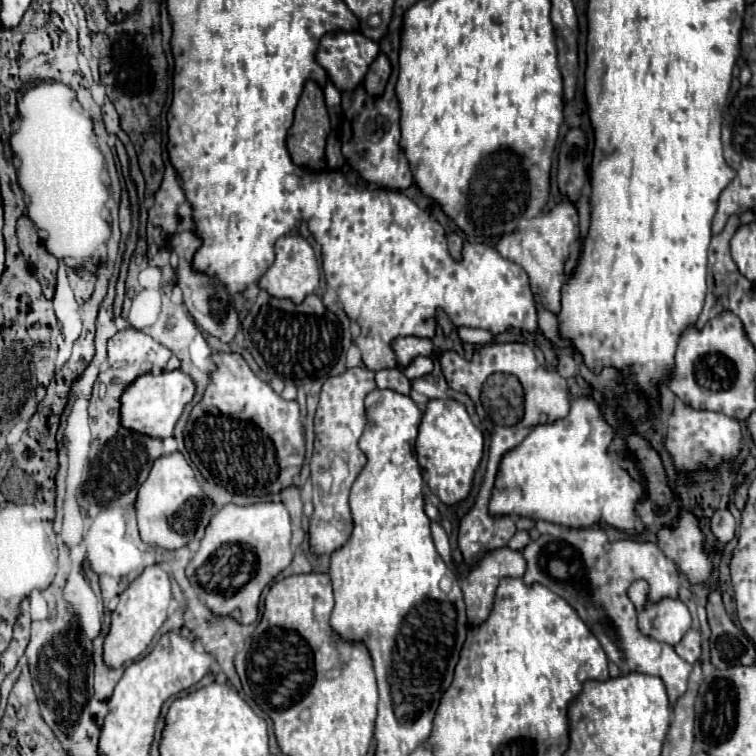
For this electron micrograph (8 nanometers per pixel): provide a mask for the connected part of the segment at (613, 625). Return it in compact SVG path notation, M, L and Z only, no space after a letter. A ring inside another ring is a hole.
M601 527L569 529L559 535L541 535L523 549L527 571L523 575L525 585L541 583L559 597L563 597L575 613L585 621L589 631L601 643L609 661L613 661L621 673L643 673L661 677L667 689L669 705L687 691L687 677L691 665L681 659L667 643L659 643L649 635L643 635L637 627L637 609L627 597L627 589L633 581L643 579L649 583L647 599L657 603L665 597L677 597L679 571L653 541L619 539L609 541ZM603 555L603 571L601 571Z

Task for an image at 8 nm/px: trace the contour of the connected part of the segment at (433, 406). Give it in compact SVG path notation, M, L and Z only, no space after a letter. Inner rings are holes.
M455 399L429 401L419 425L415 453L423 471L423 479L429 485L431 493L435 493L447 505L463 501L471 491L475 469L483 457L483 443L483 433L471 423L471 417L467 415L463 403Z

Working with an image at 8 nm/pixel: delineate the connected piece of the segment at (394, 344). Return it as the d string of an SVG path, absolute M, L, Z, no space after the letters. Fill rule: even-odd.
M397 337L395 341L391 341L391 349L397 357L399 367L407 367L415 357L423 355L423 357L431 357L433 355L433 343L431 339L423 339L423 337Z

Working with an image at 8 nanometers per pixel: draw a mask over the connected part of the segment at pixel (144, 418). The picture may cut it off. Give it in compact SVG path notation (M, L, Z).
M169 371L169 373L161 373L161 375L141 375L137 377L121 395L121 411L119 411L119 419L121 425L125 429L137 431L141 435L149 435L149 437L171 437L173 433L173 425L177 423L183 407L193 399L195 395L195 385L191 381L191 377L187 377L183 371Z

